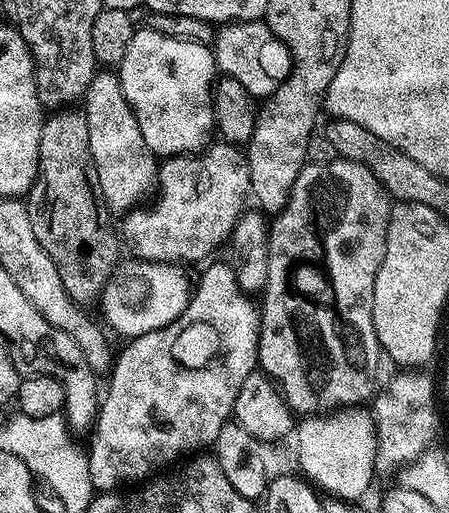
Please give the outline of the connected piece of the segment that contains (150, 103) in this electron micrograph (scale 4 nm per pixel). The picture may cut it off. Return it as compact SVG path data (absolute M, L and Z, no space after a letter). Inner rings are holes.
M139 27L136 28L133 39L129 39L129 51L125 51L125 59L117 66L117 72L125 91L125 99L137 119L137 127L141 127L141 135L156 158L166 159L185 153L197 153L212 144L216 128L215 108L211 105L211 99L217 80L217 66L214 52L208 46L161 34L152 27Z

